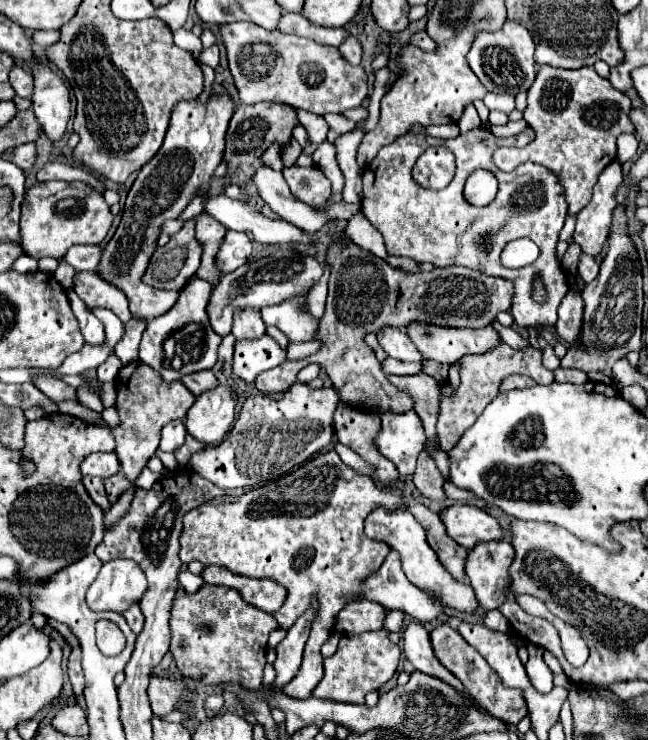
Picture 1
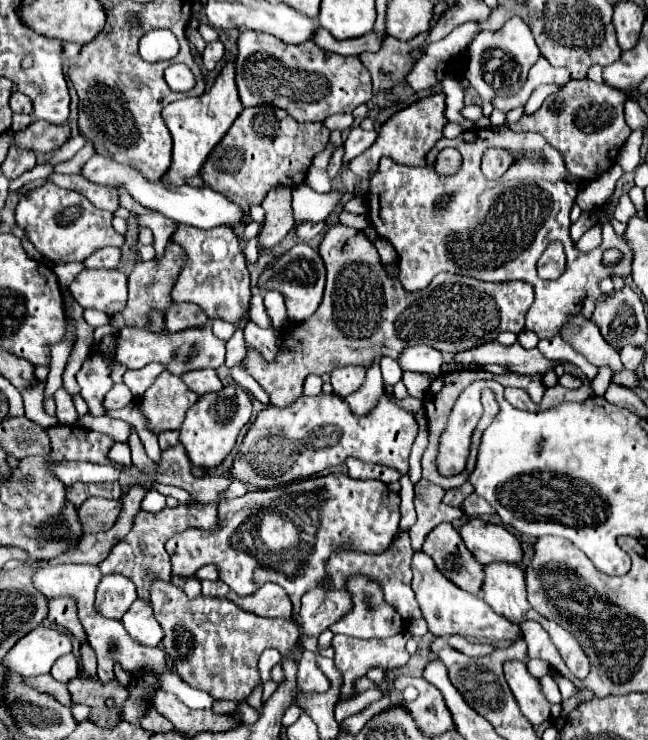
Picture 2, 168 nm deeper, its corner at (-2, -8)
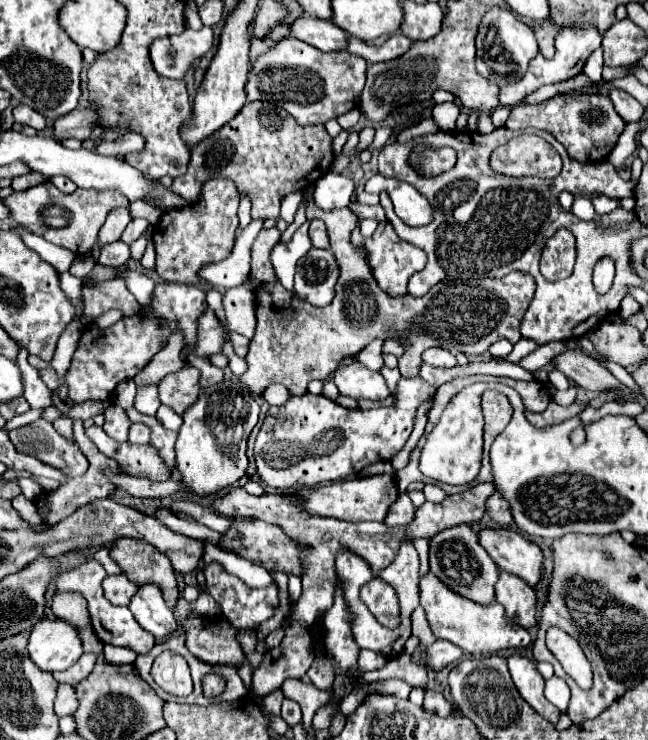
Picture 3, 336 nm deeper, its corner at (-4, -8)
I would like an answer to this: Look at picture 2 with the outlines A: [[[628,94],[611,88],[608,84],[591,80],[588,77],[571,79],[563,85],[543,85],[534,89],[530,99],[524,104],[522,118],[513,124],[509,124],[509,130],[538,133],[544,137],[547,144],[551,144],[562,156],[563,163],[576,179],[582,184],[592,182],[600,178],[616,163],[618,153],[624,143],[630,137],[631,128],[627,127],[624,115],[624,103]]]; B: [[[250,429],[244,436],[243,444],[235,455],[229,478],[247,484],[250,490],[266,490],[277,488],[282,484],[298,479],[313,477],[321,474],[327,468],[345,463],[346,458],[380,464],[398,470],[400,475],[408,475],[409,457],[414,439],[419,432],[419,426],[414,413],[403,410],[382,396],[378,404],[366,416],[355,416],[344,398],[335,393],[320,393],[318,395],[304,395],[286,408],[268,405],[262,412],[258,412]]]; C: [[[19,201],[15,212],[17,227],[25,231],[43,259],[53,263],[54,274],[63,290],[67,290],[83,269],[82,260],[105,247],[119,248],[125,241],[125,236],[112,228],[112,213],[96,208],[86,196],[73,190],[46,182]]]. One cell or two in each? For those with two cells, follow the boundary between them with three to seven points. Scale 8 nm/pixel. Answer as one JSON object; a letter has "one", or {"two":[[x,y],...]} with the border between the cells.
{"A":{"two":[[561,85],[555,92],[543,100],[536,111],[525,115]]},"B":"one","C":{"two":[[80,263],[76,261],[53,265]]}}

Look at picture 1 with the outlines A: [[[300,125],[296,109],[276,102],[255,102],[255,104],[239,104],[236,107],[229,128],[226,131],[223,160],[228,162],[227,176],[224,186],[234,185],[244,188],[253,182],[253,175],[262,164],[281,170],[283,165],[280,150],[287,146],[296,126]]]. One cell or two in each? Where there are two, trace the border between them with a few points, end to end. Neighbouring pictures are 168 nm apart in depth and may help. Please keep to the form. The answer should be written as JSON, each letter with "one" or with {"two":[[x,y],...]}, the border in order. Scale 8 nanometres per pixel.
{"A":{"two":[[280,149],[273,144],[262,155],[262,162]]}}

